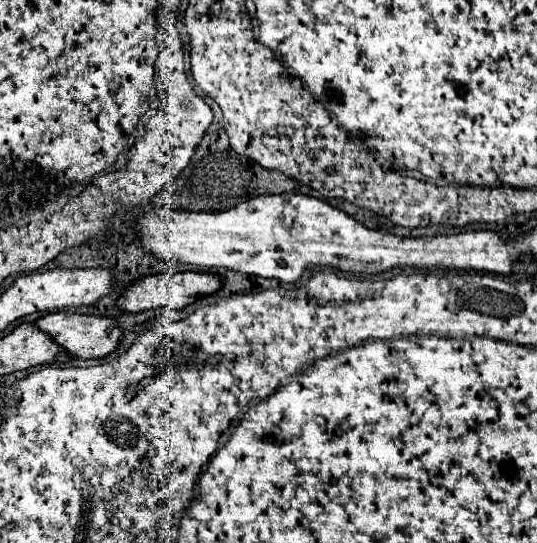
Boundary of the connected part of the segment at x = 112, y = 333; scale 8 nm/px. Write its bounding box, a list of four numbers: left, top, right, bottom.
[36,313,122,359]

